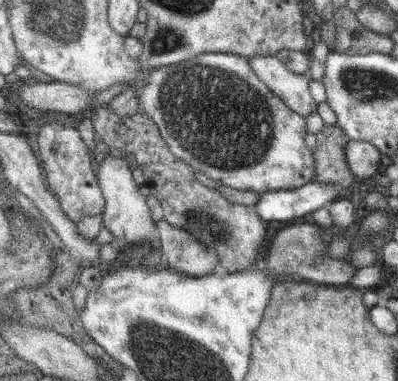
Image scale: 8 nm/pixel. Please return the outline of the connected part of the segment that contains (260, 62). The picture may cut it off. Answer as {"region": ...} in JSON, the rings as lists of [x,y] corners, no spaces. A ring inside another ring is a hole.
{"region":[[[251,56],[248,64],[259,81],[291,111],[301,116],[316,112],[318,105],[309,95],[307,78],[287,70],[275,56]]]}

